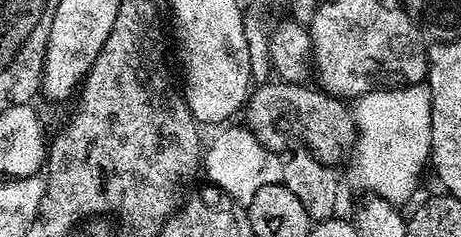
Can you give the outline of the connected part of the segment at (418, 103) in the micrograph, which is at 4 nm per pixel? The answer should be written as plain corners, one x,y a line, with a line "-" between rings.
414,83
388,89
369,89
356,100
357,121
357,175
361,183
374,195
388,199
394,205
402,205
417,191
421,174
430,166
433,141
431,139
431,93
425,83

